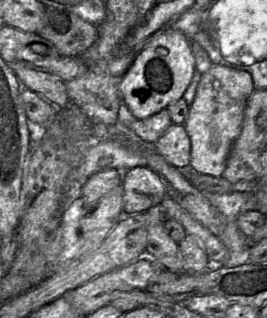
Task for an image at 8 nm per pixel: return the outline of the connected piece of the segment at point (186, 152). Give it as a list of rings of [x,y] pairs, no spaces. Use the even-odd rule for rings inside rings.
[[[173,123],[154,145],[155,150],[173,167],[190,169],[191,142],[184,125]]]

